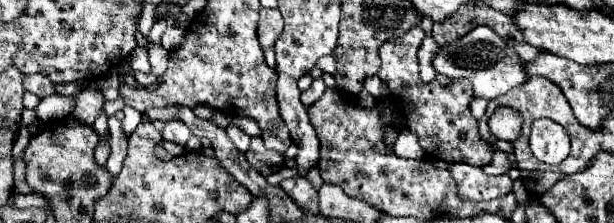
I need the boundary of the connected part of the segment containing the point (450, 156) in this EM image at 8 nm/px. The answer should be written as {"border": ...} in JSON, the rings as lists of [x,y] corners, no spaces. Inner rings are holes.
{"border":[[[415,26],[413,30],[409,30],[409,34],[395,40],[387,40],[379,50],[381,54],[379,78],[397,98],[405,128],[417,134],[419,144],[425,152],[433,154],[443,162],[463,160],[463,162],[473,162],[475,166],[489,164],[493,156],[493,146],[485,144],[477,132],[477,120],[473,118],[469,108],[471,100],[475,98],[469,80],[465,78],[459,78],[457,82],[451,80],[449,86],[441,86],[437,80],[425,84],[419,76],[419,62],[417,62],[419,46],[421,46],[421,28]]]}

